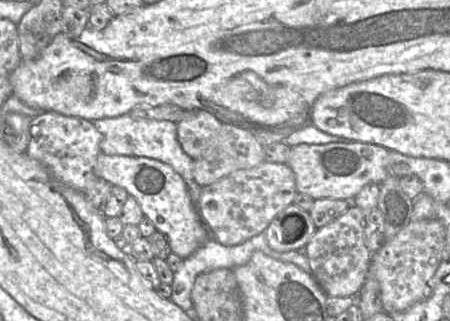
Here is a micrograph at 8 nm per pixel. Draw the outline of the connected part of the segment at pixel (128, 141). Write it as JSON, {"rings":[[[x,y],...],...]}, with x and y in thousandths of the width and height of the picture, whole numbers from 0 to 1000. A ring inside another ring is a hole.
{"rings":[[[289,355],[204,377],[227,417],[222,467],[236,483],[309,486],[353,498],[378,514],[409,561],[422,617],[438,645],[449,583],[429,548],[431,502],[404,464],[393,430],[393,386],[371,374],[302,371]]]}

